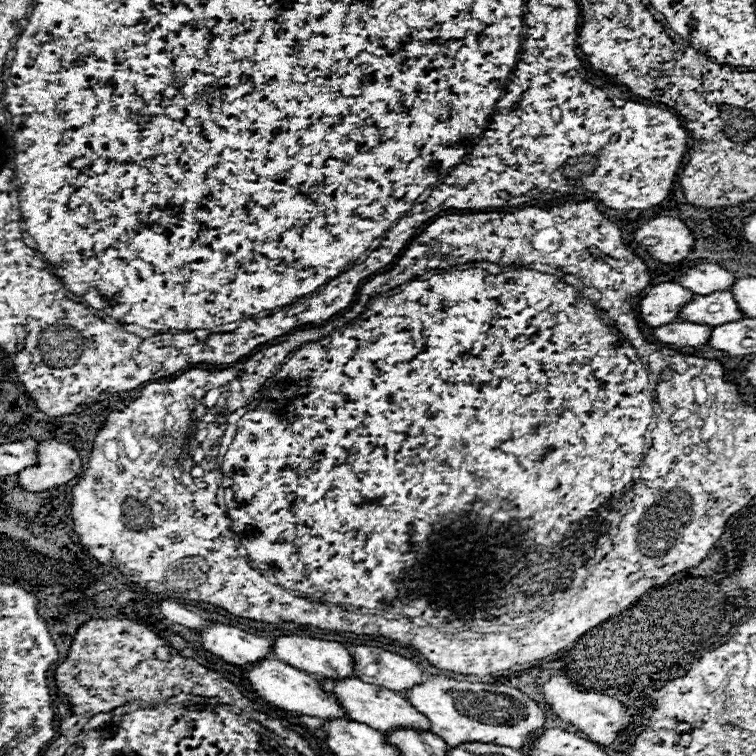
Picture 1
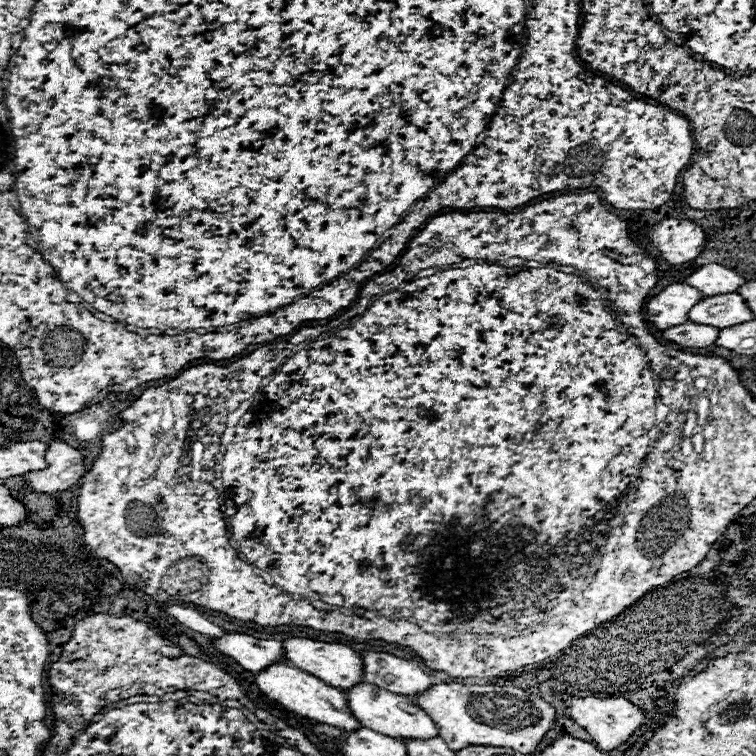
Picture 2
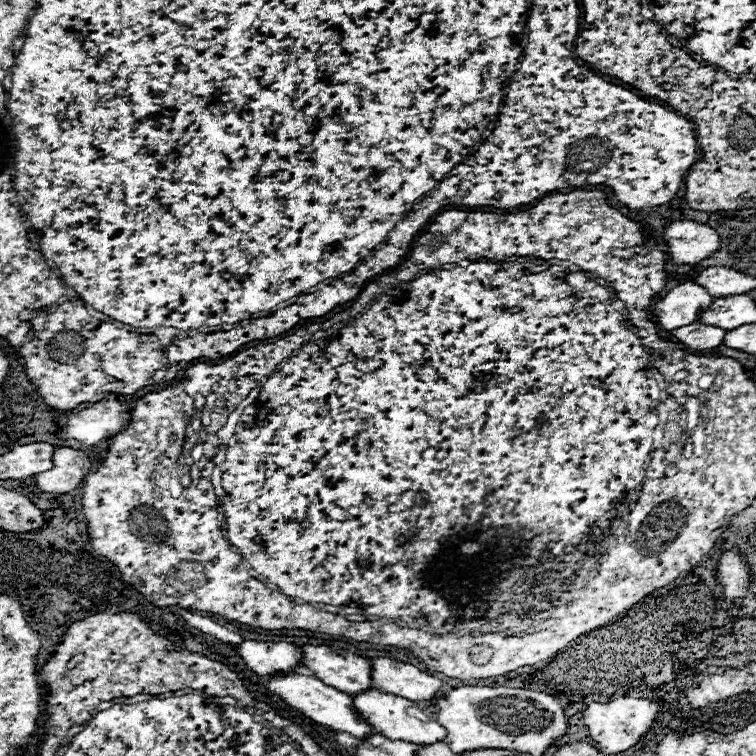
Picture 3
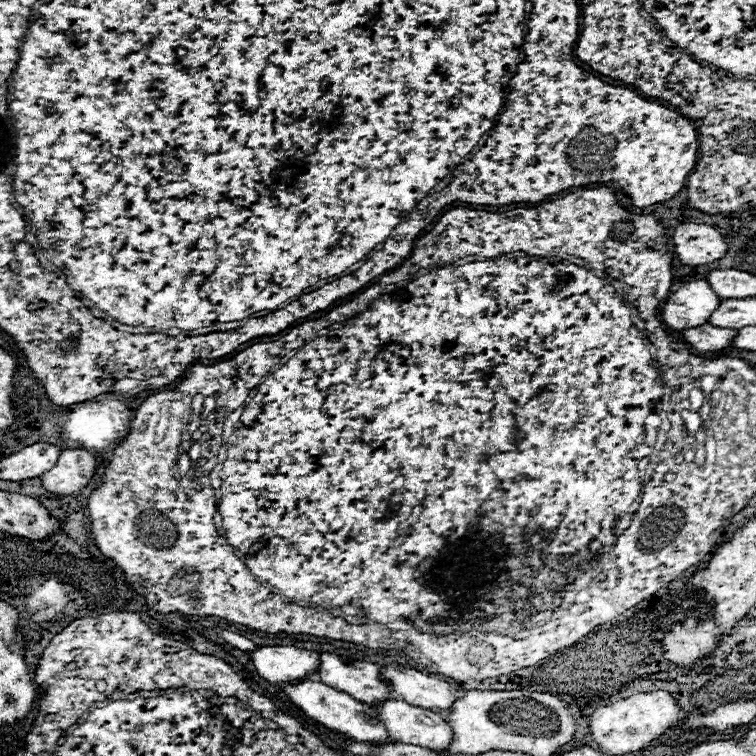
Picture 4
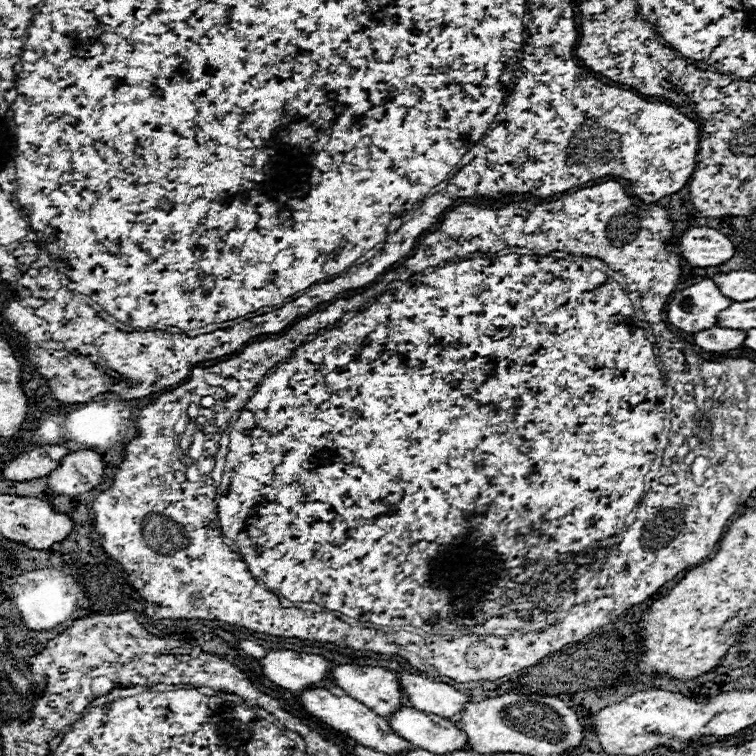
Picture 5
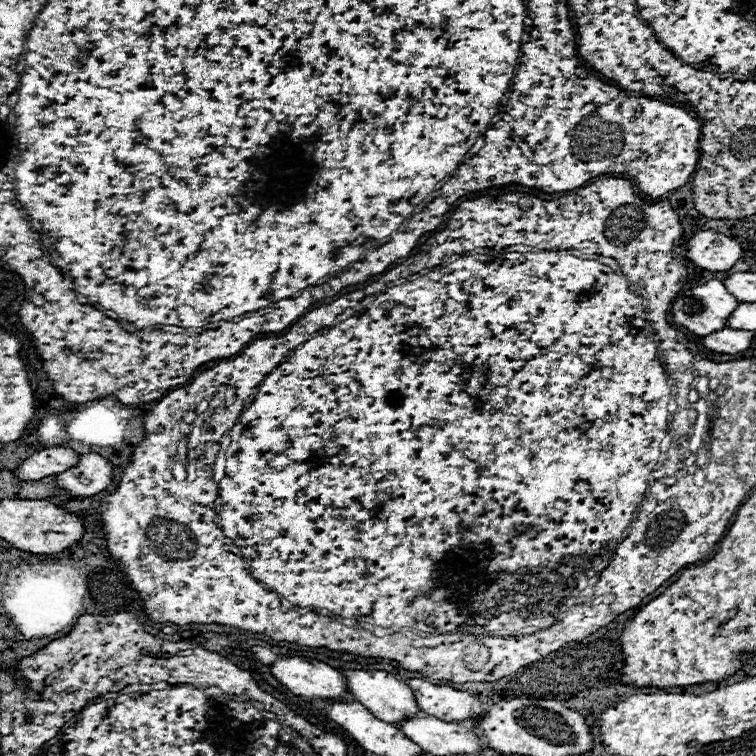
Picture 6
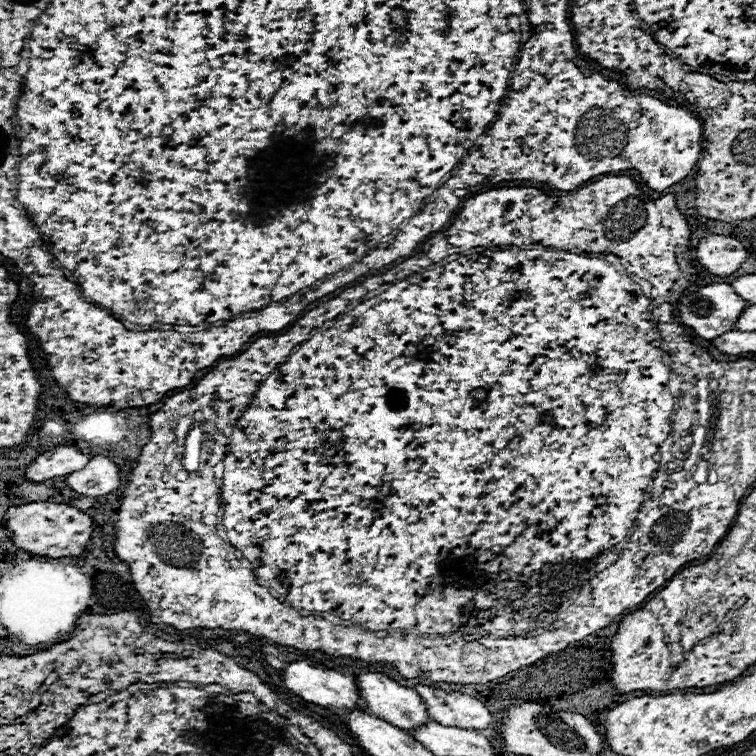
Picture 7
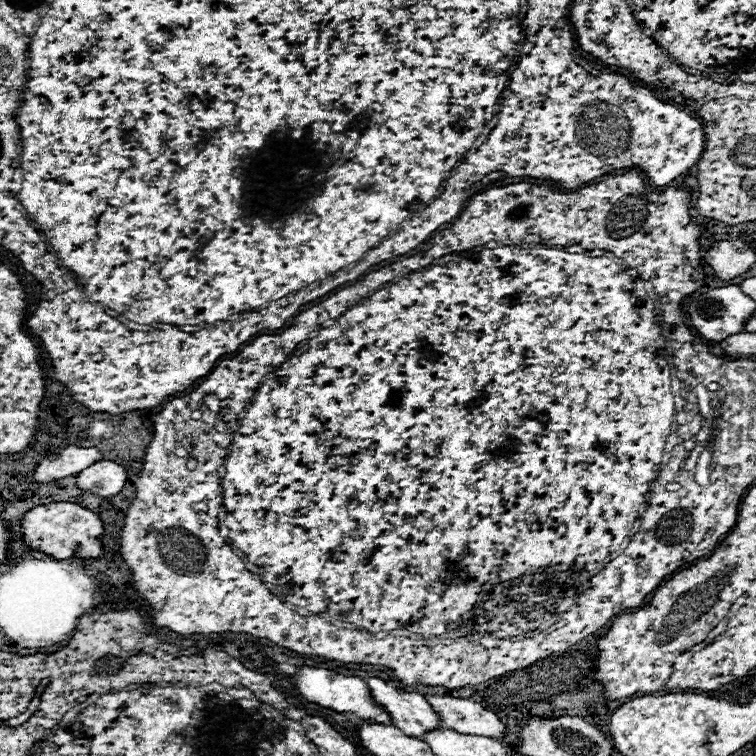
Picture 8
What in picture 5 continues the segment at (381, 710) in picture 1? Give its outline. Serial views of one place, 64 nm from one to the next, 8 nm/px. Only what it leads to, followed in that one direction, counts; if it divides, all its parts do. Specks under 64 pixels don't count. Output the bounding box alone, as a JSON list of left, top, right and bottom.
[388,706,466,754]

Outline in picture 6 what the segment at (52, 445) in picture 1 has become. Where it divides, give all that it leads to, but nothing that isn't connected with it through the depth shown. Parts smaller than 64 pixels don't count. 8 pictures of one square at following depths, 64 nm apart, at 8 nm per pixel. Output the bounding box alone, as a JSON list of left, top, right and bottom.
[56,452,112,496]

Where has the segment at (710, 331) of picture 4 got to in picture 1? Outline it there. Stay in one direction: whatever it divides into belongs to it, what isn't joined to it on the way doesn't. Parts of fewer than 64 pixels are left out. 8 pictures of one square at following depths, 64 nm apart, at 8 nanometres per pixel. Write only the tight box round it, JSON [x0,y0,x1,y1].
[654,322,710,346]

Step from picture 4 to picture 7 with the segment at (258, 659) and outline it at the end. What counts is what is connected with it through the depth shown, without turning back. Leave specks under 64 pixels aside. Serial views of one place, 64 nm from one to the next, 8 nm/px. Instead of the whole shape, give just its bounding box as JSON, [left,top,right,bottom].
[280,662,358,710]

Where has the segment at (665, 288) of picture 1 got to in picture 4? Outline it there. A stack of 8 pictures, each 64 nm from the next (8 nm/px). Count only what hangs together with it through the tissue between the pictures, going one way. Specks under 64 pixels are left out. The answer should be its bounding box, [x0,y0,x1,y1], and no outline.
[660,280,722,330]

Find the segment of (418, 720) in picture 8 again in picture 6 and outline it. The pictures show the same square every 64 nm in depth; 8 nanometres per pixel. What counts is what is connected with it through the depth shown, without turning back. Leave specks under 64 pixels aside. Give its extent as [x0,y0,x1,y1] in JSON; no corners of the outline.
[342,670,420,724]

